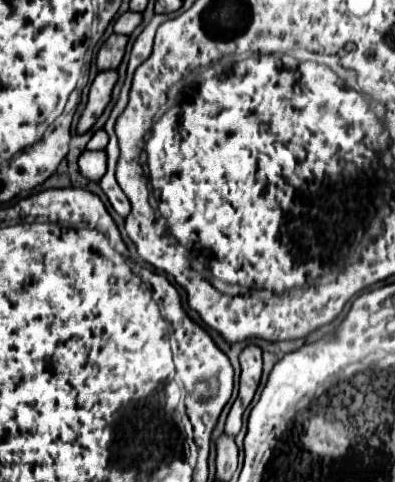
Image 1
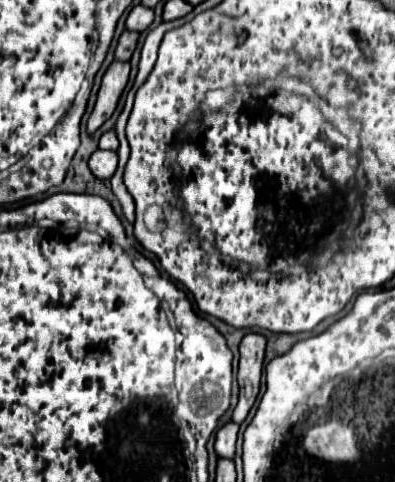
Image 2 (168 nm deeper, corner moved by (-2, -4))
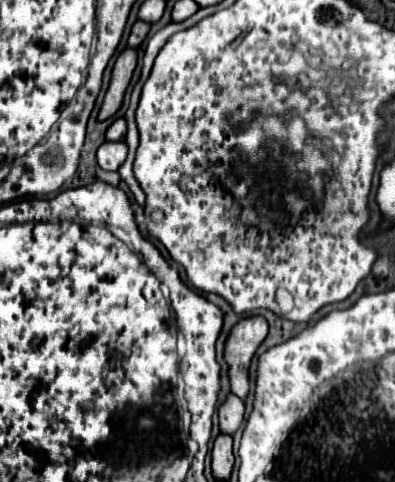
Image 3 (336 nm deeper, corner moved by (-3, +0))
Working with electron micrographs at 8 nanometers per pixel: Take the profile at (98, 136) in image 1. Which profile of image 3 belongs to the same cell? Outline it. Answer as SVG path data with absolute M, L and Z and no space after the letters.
M118 118L118 120L114 120L114 124L108 128L106 138L112 140L112 142L118 142L118 140L124 140L124 136L126 136L126 120L124 120L124 118Z

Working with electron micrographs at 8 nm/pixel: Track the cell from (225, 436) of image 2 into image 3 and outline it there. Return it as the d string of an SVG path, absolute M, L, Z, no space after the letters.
M228 394L226 402L218 408L218 416L220 416L220 430L224 434L234 434L244 416L244 402L238 396Z

